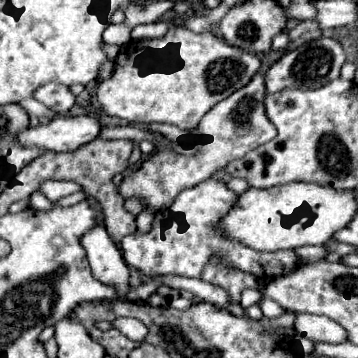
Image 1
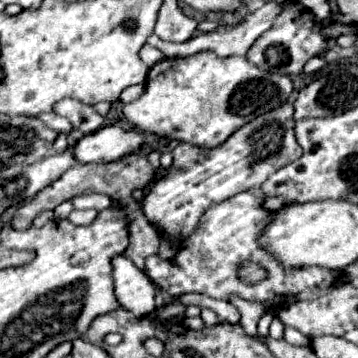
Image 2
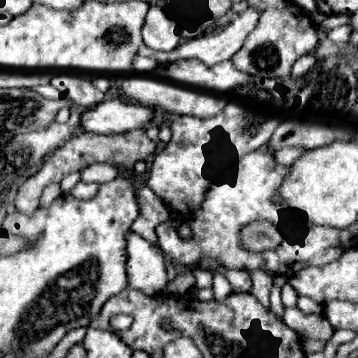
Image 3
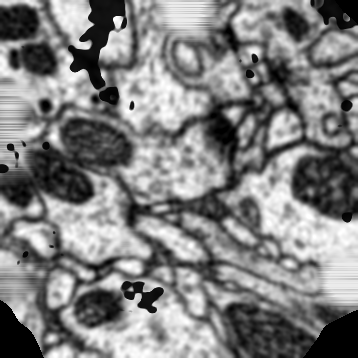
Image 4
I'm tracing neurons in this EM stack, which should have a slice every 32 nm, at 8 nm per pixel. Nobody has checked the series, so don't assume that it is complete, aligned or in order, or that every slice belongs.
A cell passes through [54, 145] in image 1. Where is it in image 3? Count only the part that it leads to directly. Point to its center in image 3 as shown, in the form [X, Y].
[113, 118]

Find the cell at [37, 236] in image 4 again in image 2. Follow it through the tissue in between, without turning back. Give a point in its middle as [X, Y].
[235, 42]

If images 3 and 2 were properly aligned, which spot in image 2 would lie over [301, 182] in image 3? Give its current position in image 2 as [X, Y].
[294, 225]

